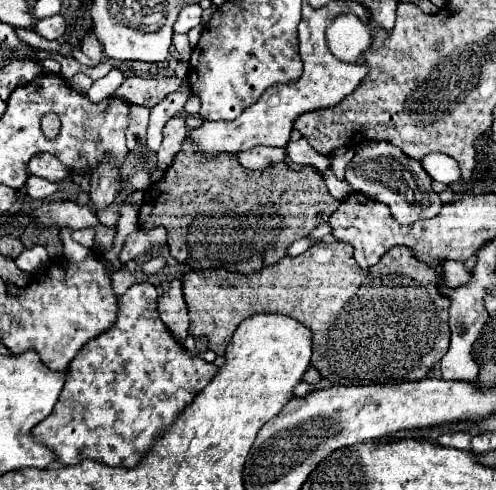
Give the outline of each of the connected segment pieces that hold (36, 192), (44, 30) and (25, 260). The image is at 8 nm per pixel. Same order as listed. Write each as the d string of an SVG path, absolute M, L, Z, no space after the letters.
M32 175L32 177L26 179L24 187L26 187L26 195L28 195L30 199L46 199L46 197L50 197L54 191L58 191L60 185L58 185L58 183L48 183L48 181Z
M62 15L40 19L40 21L36 21L34 31L38 35L42 35L44 39L58 39L64 33L64 19L62 19Z
M36 245L36 247L32 247L32 249L24 249L24 251L16 257L16 265L18 265L22 271L30 273L30 275L40 275L42 269L48 265L48 261L50 261L48 251L46 251L46 247L42 247L42 245Z

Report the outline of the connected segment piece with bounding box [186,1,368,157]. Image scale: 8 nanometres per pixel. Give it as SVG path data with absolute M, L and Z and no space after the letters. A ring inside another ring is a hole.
M304 1L302 7L302 21L298 25L298 39L300 39L300 57L304 61L304 73L302 77L292 85L274 85L264 91L264 95L250 105L240 117L234 121L202 121L200 127L190 129L186 139L192 143L194 149L198 149L204 157L216 157L220 153L240 153L248 151L256 145L270 145L270 147L286 147L292 131L292 121L314 109L324 109L338 105L346 95L350 95L360 81L368 73L366 63L344 63L338 61L326 45L324 31L326 21L336 17L338 13L352 11L356 15L368 15L368 9L364 9L356 1L330 1L326 7L312 9L308 1Z

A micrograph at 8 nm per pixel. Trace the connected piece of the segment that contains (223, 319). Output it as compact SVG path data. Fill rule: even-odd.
M336 241L332 245L314 245L298 257L282 257L276 265L264 267L250 275L230 273L226 269L190 271L182 277L182 287L184 301L190 311L190 333L194 337L206 335L210 341L210 349L216 355L224 355L226 345L232 339L232 333L236 331L236 325L240 325L240 321L256 313L284 313L312 329L312 367L316 367L324 379L330 379L338 385L374 385L420 381L446 355L450 345L450 299L440 295L438 279L438 273L418 261L408 247L396 245L380 259L378 265L374 265L372 269L360 269L360 265L356 265L352 245ZM420 317L430 317L428 329L424 331L418 331L418 327L422 325Z

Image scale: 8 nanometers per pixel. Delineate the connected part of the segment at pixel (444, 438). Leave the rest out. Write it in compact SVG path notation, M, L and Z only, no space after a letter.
M458 431L458 433L442 433L438 437L438 443L444 447L454 447L454 449L464 449L470 451L470 433L468 431Z

